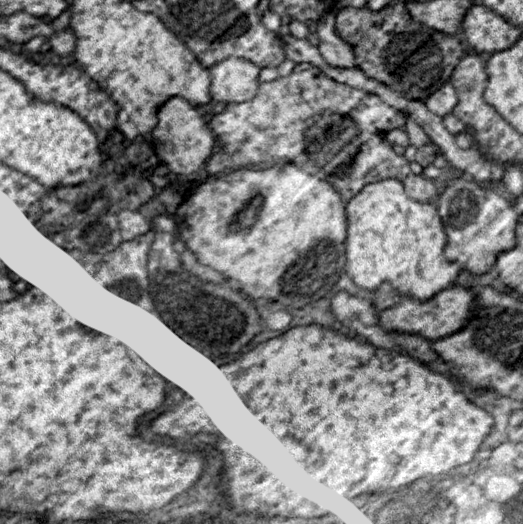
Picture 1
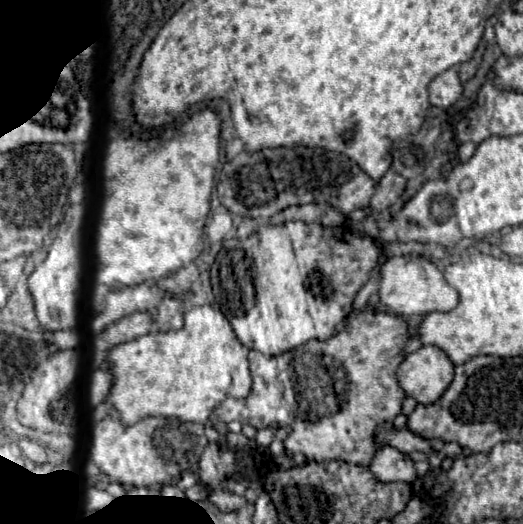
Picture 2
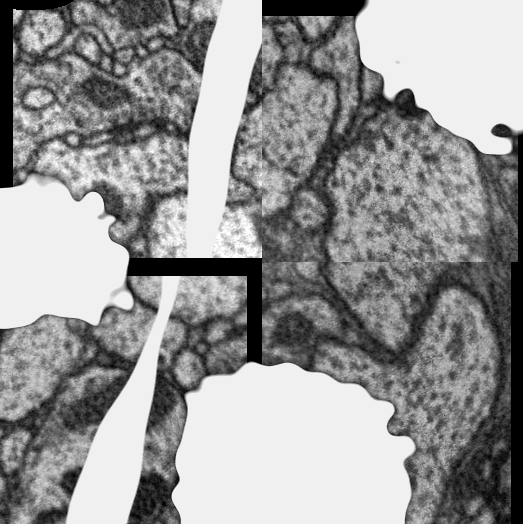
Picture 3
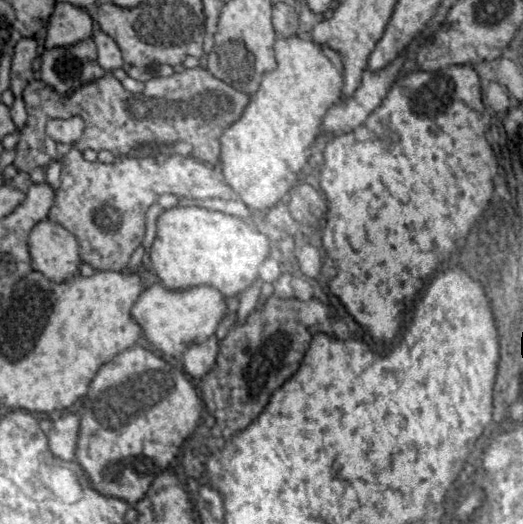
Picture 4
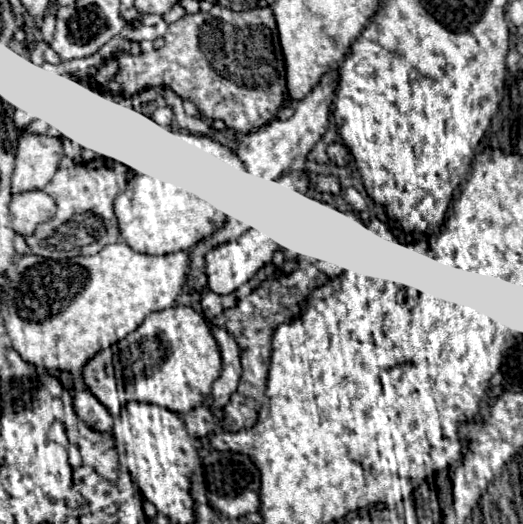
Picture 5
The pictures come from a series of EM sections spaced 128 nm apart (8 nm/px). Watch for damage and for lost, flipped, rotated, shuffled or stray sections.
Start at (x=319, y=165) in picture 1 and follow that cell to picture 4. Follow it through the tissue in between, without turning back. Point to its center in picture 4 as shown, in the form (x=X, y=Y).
(x=105, y=206)

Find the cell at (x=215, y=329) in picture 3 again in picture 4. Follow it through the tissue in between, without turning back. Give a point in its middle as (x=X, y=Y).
(x=248, y=301)

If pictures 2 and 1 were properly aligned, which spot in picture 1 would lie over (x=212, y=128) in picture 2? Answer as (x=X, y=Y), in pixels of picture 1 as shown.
(x=191, y=413)

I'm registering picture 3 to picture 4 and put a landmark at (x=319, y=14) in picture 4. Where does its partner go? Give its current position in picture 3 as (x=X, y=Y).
(x=317, y=22)

